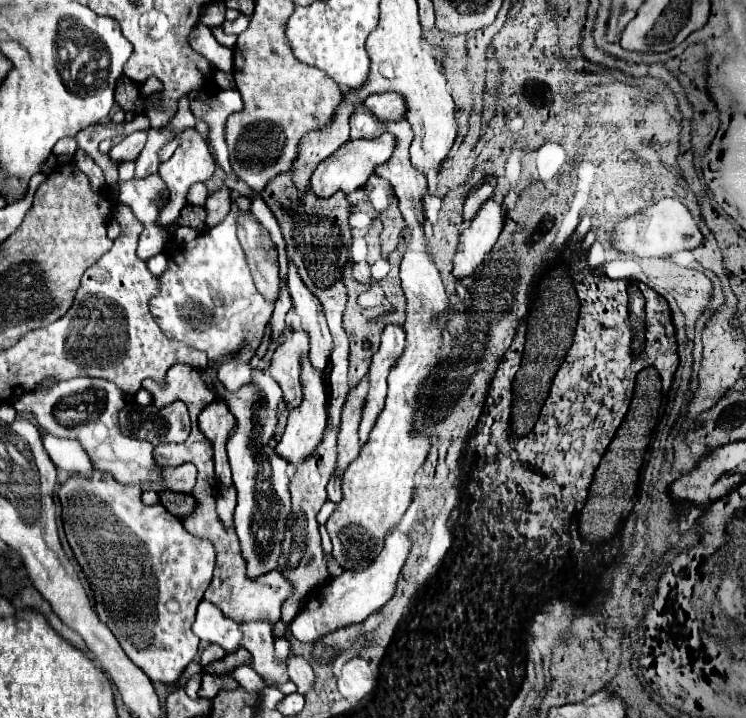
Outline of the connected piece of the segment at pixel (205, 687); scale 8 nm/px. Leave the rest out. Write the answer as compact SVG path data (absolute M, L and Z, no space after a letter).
M204 673L198 697L212 699L220 689L226 689L226 687L238 687L238 683L230 675L210 675L210 673Z

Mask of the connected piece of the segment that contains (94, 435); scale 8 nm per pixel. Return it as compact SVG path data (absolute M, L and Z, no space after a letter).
M88 377L70 379L44 391L24 393L18 401L14 401L14 407L20 409L20 412L32 413L44 433L52 433L56 437L72 437L80 441L92 465L100 471L112 473L116 481L138 485L142 485L142 481L160 481L162 467L156 465L156 461L152 459L154 447L148 441L136 441L120 433L118 413L126 407L126 401L124 393L110 381Z

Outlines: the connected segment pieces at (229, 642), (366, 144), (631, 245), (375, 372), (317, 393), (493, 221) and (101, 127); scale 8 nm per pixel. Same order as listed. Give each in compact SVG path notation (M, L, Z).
M200 601L192 629L202 641L214 641L228 653L236 653L240 649L242 633L238 623L224 617L222 611L210 601Z
M384 133L378 139L346 141L340 149L336 149L336 153L332 153L332 157L326 157L316 167L316 171L312 173L312 179L310 179L310 191L316 193L318 197L330 197L330 195L338 193L338 191L352 193L352 191L360 189L366 183L366 179L370 175L374 175L376 165L382 165L384 161L388 161L388 157L394 151L394 145L396 145L396 141L394 141L394 137L390 133Z
M662 199L642 209L640 213L622 219L614 227L610 243L618 253L630 253L636 257L668 257L676 251L698 247L702 239L704 237L698 231L698 225L694 223L690 211L678 199Z
M388 325L382 333L380 349L372 355L372 363L368 369L368 401L364 401L364 413L360 417L360 445L366 445L368 433L372 431L372 425L376 423L376 417L380 409L384 407L386 391L388 391L388 373L396 365L402 349L404 349L406 333L398 325Z
M304 355L304 361L302 361L300 381L304 381L304 399L298 407L294 407L290 411L286 431L284 431L284 435L276 447L276 451L292 465L298 465L302 459L306 459L316 449L316 445L322 441L322 435L326 429L326 417L328 417L328 413L326 413L326 387L324 387L322 375L316 373L316 369L312 369L308 355Z
M490 199L482 205L478 215L472 219L470 227L464 229L460 235L452 269L452 275L456 279L466 279L474 275L476 267L484 261L484 257L492 251L494 243L498 241L502 225L502 203Z
M146 115L144 117L134 117L134 119L124 121L124 123L112 123L112 121L110 123L98 123L94 127L88 127L88 129L80 131L76 135L76 141L78 141L78 147L82 151L86 151L102 167L102 163L106 163L106 155L102 155L98 151L98 143L102 139L106 139L106 137L110 137L110 139L112 137L126 137L126 135L130 135L134 131L142 131L142 129L150 129L150 121L148 121Z

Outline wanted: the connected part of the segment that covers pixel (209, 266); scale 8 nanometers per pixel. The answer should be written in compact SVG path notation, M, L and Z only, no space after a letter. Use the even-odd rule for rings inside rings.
M232 209L222 223L200 233L194 241L186 243L176 255L172 255L168 261L168 269L158 277L160 291L150 301L150 313L156 317L156 323L160 325L160 329L168 337L182 341L184 345L188 345L192 349L204 351L210 361L218 363L218 379L232 393L238 391L242 385L252 383L250 359L254 357L254 353L258 349L258 333L266 331L266 321L272 317L272 311L274 311L274 303L266 301L258 293L258 289L252 281L248 261L246 261L240 241L236 237L238 215L240 213L236 209ZM244 265L246 265L246 281L222 281L222 279L242 271Z

